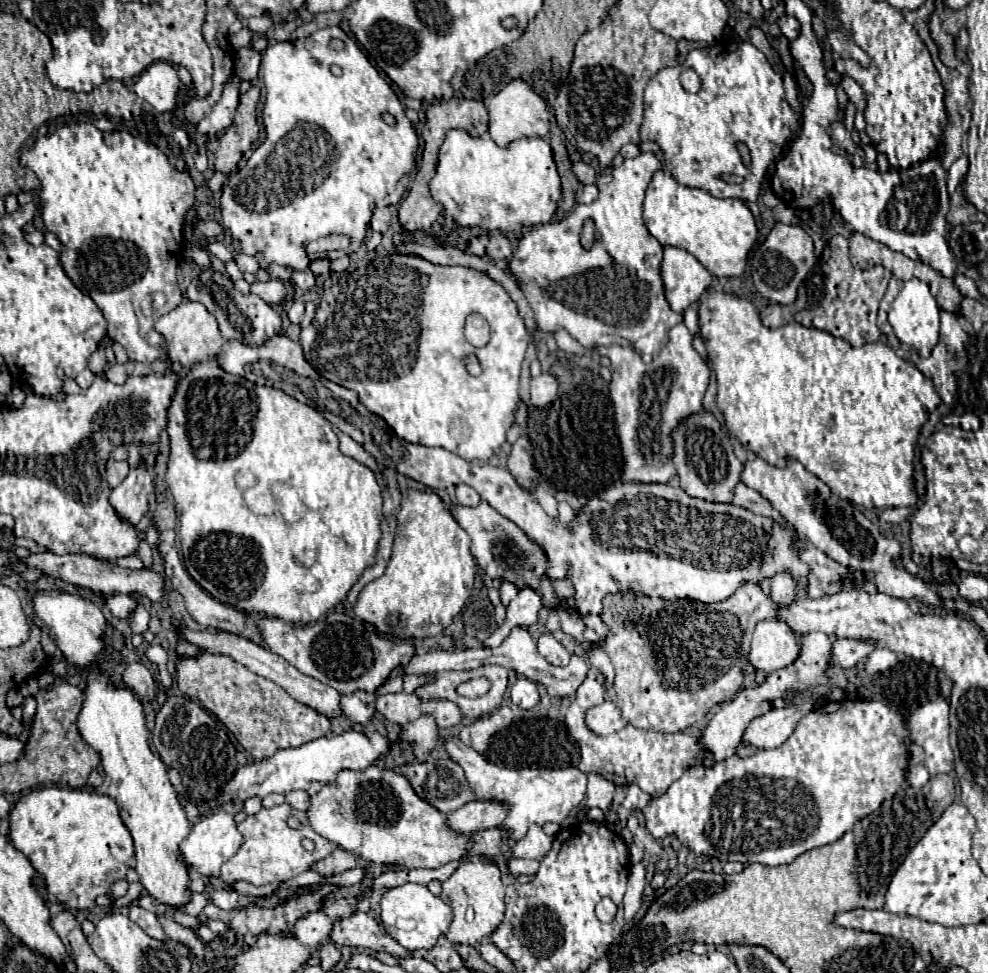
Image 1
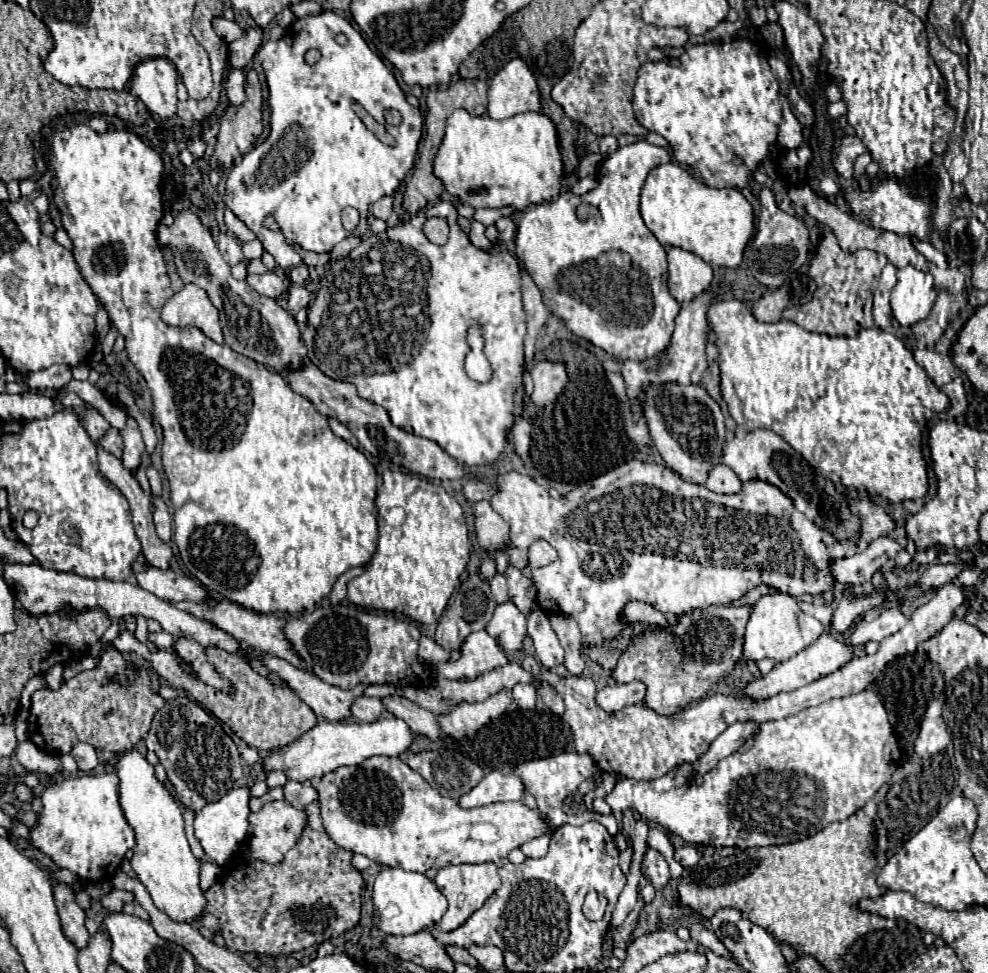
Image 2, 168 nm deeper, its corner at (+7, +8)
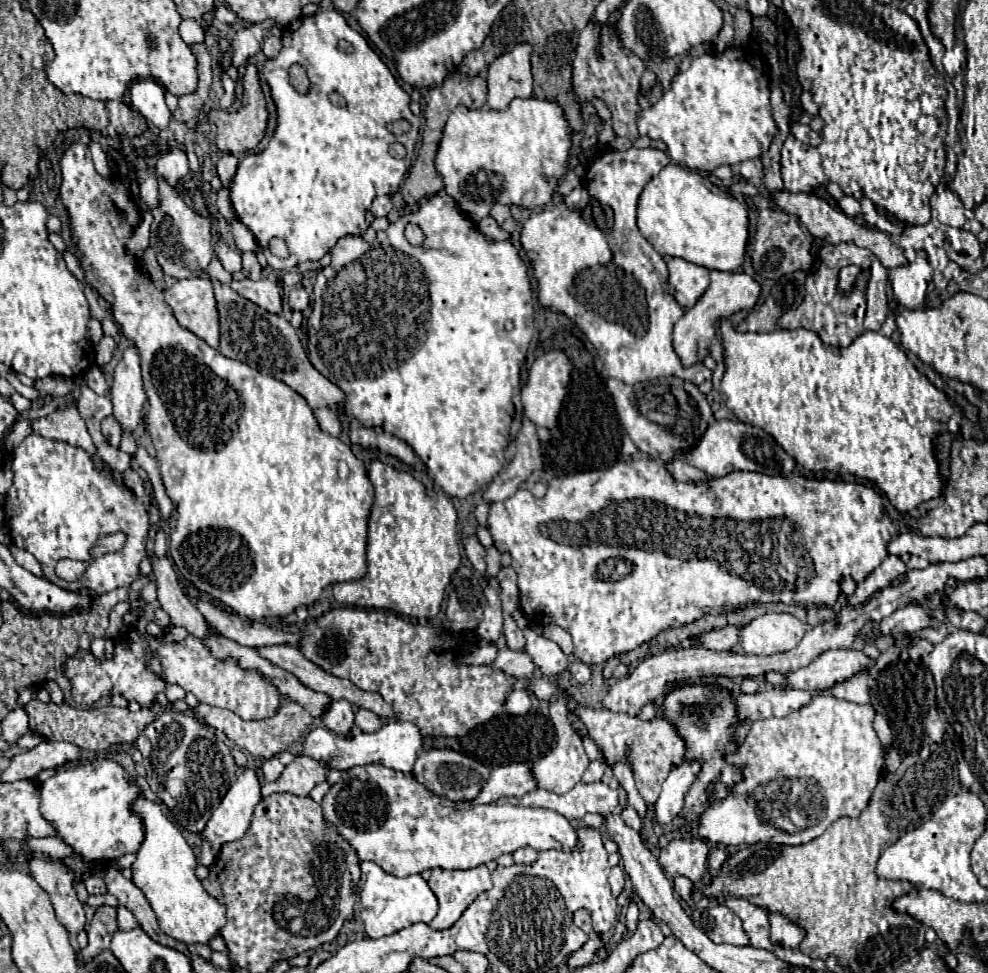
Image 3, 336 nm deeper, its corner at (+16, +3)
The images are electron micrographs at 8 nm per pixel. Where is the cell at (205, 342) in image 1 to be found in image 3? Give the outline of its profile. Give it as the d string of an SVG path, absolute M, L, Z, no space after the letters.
M206 277L180 279L164 291L166 303L174 309L178 323L218 349L220 323L212 281Z

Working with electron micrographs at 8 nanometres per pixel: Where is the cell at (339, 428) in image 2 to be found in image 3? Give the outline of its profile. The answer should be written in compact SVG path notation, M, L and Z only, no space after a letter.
M328 407L314 409L314 417L318 419L320 427L322 427L326 433L330 433L330 435L334 435L334 437L338 437L338 435L340 435L342 423L340 423L340 417L338 417L332 409L328 409Z

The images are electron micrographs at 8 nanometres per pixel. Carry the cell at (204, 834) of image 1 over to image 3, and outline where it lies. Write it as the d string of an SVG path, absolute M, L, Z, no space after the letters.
M246 767L238 775L202 833L214 847L222 847L224 843L244 837L250 827L256 803L262 799L260 787L262 781L252 767Z

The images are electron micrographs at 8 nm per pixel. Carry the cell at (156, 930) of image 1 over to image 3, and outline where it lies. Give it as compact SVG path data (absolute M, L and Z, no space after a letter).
M118 907L118 927L122 931L130 931L130 929L138 927L138 921L134 919L134 915L126 907Z

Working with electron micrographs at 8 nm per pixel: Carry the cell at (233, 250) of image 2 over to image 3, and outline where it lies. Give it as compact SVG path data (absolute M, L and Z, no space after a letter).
M218 243L216 245L216 255L218 255L218 259L222 261L222 265L224 265L224 269L228 273L234 273L234 271L242 269L242 257L240 257L240 253L236 253L234 249L230 249L228 245Z

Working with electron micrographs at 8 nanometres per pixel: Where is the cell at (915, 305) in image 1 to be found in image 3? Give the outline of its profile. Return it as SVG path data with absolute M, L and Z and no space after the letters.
M916 251L912 263L900 265L890 271L890 283L894 289L894 299L906 309L920 309L926 301L926 287L932 281L934 269L928 263L924 251Z

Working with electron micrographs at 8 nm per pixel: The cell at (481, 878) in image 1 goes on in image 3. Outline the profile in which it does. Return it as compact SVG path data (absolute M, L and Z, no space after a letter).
M486 865L474 869L432 869L432 877L428 879L430 889L434 891L440 911L430 921L432 929L448 929L452 927L464 909L484 891L492 889L490 871Z

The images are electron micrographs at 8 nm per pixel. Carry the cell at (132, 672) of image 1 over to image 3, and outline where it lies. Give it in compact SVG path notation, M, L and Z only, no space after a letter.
M32 699L26 705L26 711L30 715L30 729L34 733L50 741L68 741L88 751L106 751L114 745L134 743L136 737L144 731L144 727L154 721L154 711L146 707L142 707L138 713L132 713L130 709L118 709L112 705L86 711L86 709L76 709L70 705L54 705L52 701L40 703L38 699Z

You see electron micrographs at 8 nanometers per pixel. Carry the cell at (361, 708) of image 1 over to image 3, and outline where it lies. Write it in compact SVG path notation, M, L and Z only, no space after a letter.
M358 709L354 723L364 733L372 733L372 731L378 731L382 727L382 719L378 715L374 715L372 711L368 711L368 709Z

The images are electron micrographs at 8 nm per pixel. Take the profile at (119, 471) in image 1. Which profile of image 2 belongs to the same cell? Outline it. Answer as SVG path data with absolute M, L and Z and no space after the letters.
M109 428L107 434L99 440L99 446L101 446L105 452L113 454L115 458L121 458L121 452L123 452L123 438L121 438L119 430Z

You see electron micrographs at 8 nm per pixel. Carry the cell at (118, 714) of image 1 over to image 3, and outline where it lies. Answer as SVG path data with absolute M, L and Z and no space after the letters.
M136 799L134 811L142 817L146 837L142 847L136 853L136 861L132 863L132 881L146 895L150 907L158 917L160 929L186 945L208 945L208 941L220 935L220 929L226 923L226 907L218 899L212 899L200 879L194 875L196 855L182 837L180 829L170 823L170 819L162 813L162 807L148 799Z

